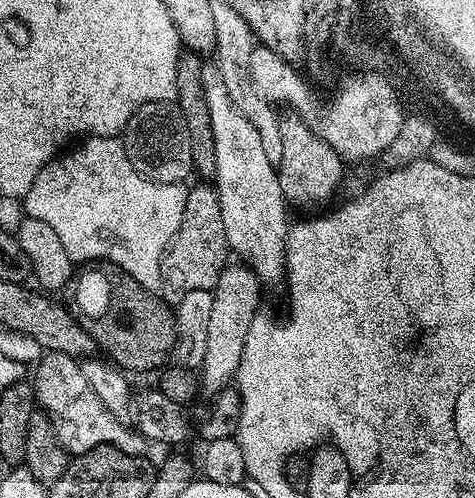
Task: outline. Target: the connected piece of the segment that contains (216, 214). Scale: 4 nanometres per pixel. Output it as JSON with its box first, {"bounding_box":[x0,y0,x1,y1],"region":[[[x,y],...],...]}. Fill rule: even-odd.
{"bounding_box":[159,183,231,303],"region":[[[209,183],[197,184],[201,185],[189,189],[187,207],[183,207],[183,223],[179,223],[179,231],[161,260],[159,293],[170,303],[180,301],[183,295],[187,295],[187,291],[212,291],[231,257],[227,235],[223,231],[223,211],[219,207],[216,188]]]}

